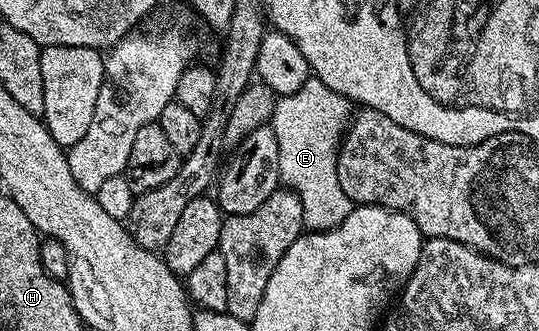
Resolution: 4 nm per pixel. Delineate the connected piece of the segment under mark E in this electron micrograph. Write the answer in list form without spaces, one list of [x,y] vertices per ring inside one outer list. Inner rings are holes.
[[[314,78],[307,80],[301,90],[278,97],[275,101],[275,113],[269,127],[277,134],[279,143],[279,179],[301,198],[303,223],[312,232],[328,232],[330,228],[337,227],[345,222],[353,207],[353,201],[345,194],[345,190],[341,190],[341,182],[337,182],[339,141],[343,139],[352,115],[352,101],[337,94],[337,90],[329,90],[325,82]]]

